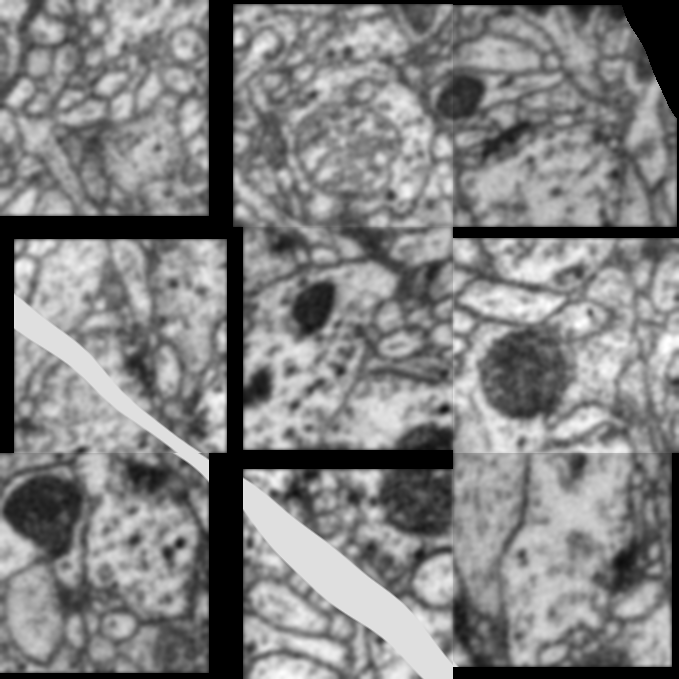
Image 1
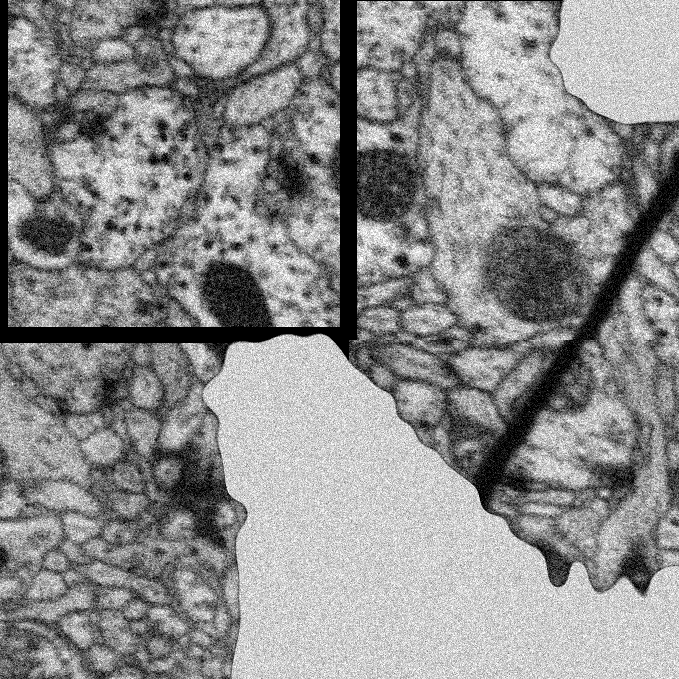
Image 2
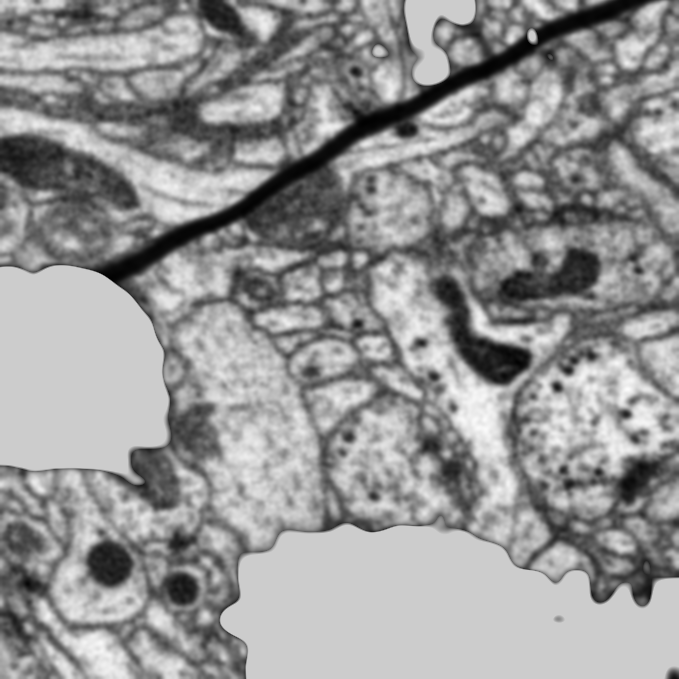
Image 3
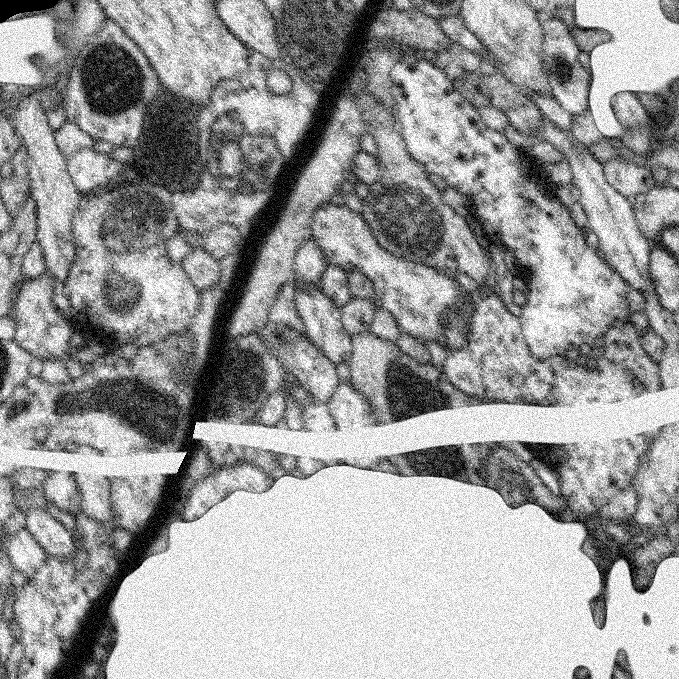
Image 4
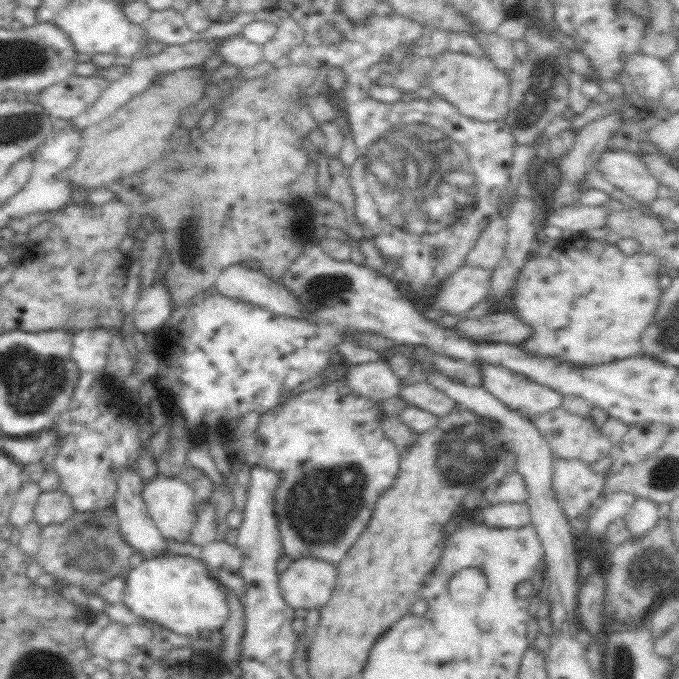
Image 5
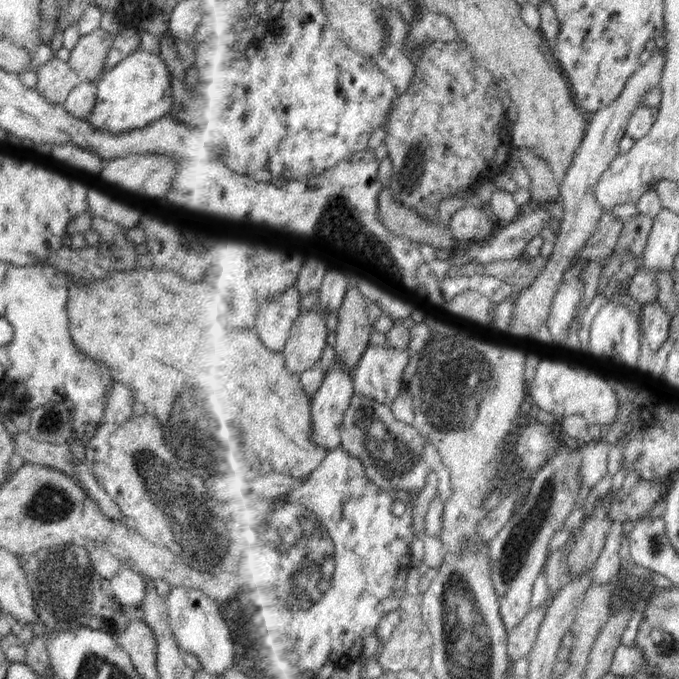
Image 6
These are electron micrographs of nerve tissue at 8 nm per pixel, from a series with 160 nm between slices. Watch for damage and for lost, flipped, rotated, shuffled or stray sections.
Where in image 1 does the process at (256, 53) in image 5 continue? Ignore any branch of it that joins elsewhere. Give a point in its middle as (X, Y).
(92, 110)

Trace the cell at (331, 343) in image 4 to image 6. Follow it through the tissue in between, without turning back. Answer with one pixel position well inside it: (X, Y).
(330, 400)

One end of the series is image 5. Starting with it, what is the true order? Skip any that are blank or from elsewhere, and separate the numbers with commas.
5, 1, 2, 6, 3, 4

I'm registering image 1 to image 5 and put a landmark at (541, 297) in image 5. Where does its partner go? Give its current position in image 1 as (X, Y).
(506, 207)

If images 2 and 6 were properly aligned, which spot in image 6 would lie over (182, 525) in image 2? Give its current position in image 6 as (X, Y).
(559, 304)

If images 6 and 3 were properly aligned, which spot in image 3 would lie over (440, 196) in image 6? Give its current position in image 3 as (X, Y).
(520, 255)

